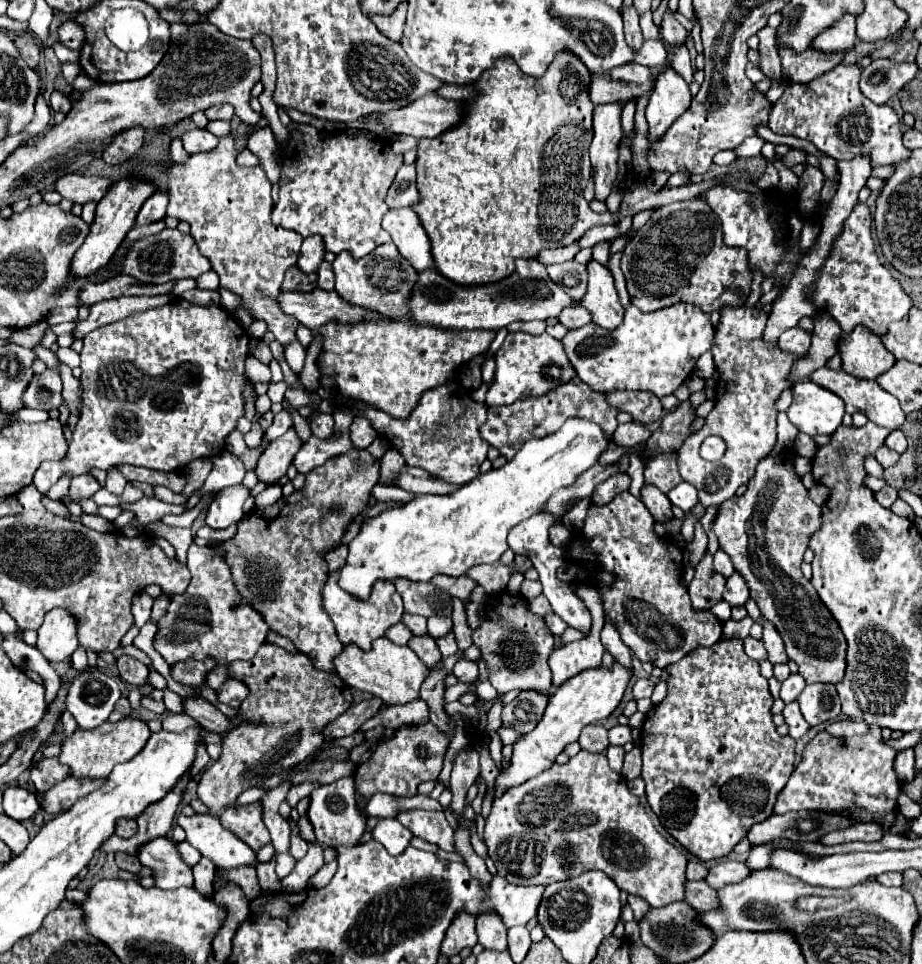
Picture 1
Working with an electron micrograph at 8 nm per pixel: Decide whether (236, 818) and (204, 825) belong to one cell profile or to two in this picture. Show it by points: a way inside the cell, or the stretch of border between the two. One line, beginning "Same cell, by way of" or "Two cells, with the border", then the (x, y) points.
Two cells, with the border (220, 819), (222, 826), (226, 830), (233, 832), (238, 838), (241, 838), (248, 844), (252, 850), (257, 851)

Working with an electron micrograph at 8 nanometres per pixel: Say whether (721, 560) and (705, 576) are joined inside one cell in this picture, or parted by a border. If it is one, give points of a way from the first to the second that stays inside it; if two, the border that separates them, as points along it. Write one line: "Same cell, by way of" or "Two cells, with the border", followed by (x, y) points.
Two cells, with the border (713, 555), (714, 570), (716, 572), (719, 572), (722, 576), (727, 577)

